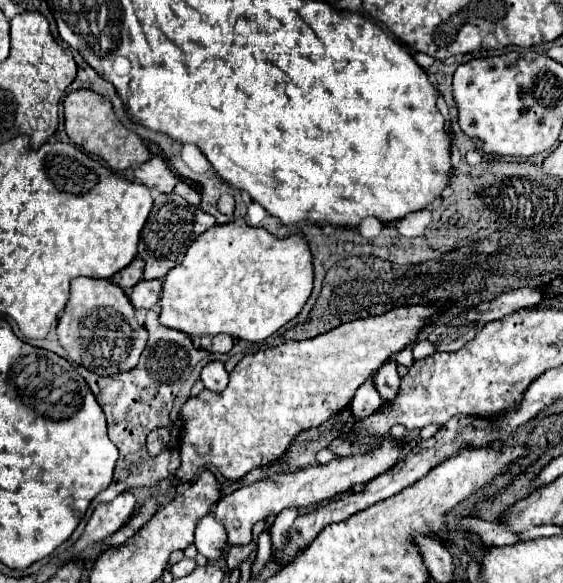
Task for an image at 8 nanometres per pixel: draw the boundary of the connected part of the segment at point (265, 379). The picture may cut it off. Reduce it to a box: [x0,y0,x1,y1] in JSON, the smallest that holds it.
[171,304,437,486]

